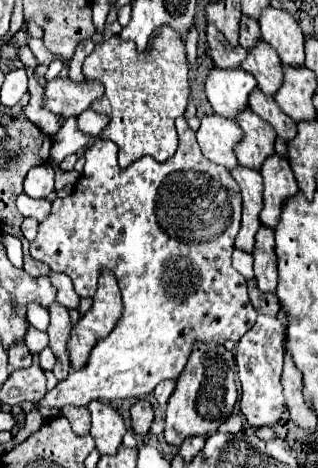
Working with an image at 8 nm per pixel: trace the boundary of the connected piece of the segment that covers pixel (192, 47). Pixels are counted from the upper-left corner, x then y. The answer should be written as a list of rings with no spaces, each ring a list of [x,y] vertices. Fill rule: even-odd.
[[[191,28],[184,37],[185,50],[188,61],[190,61],[193,71],[197,69],[197,42],[198,32],[195,28]]]

